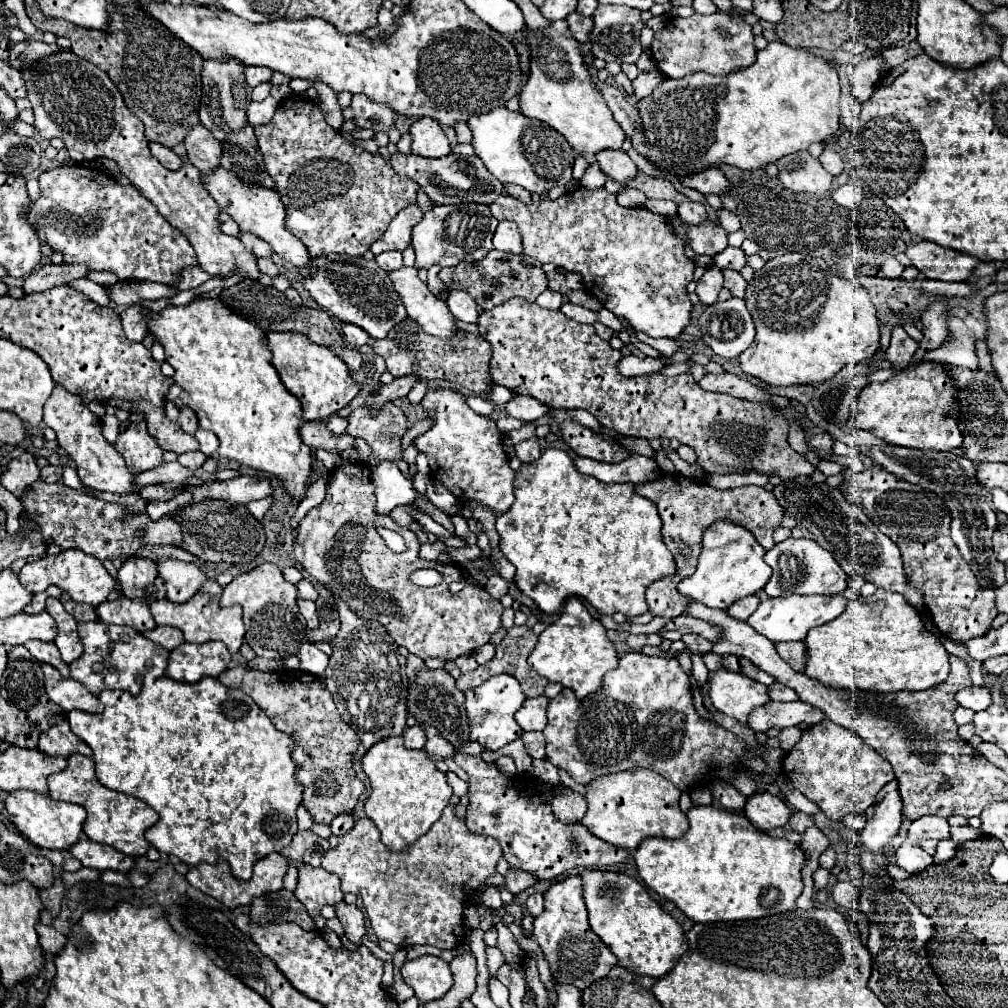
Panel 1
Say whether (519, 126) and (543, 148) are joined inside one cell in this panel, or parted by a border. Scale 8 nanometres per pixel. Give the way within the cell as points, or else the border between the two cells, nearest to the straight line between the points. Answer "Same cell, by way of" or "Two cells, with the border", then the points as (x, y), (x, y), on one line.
Same cell, by way of (537, 131)

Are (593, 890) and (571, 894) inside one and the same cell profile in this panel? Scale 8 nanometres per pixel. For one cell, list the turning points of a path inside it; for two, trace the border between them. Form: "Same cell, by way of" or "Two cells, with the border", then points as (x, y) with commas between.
Two cells, with the border (581, 876), (583, 899), (589, 914), (590, 928), (617, 956), (618, 965)

